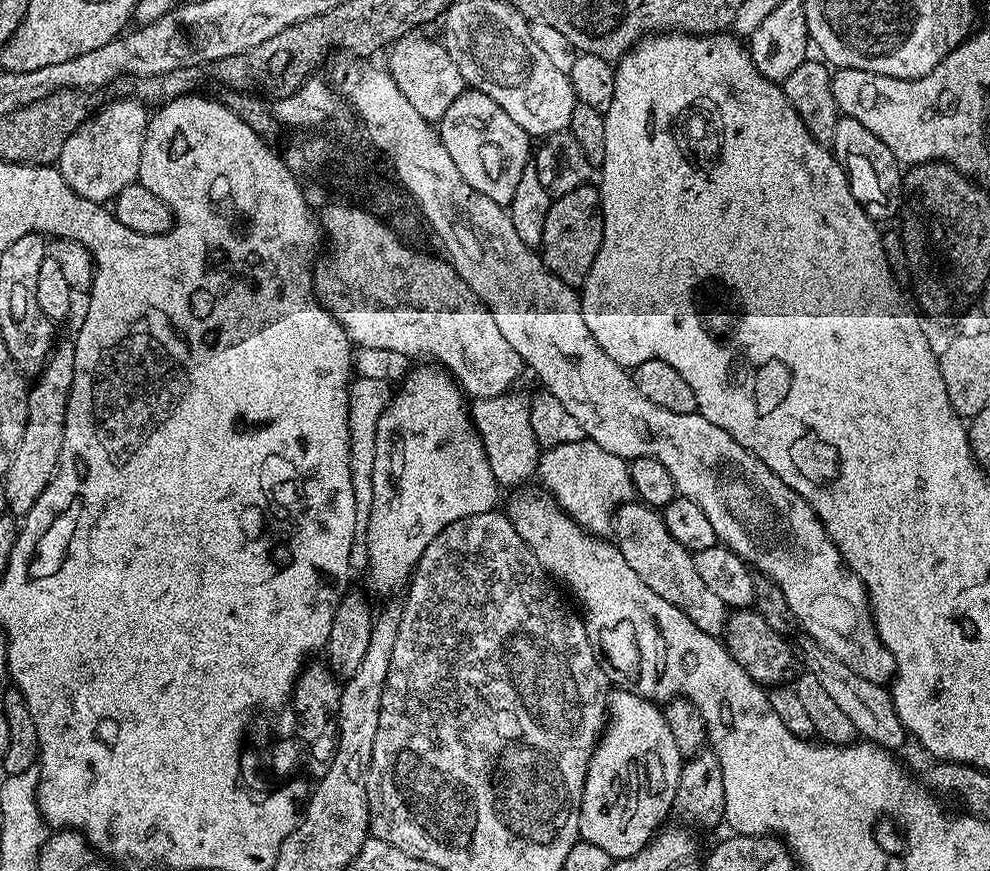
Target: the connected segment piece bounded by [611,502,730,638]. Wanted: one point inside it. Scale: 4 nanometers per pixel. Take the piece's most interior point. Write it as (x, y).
(639, 532)

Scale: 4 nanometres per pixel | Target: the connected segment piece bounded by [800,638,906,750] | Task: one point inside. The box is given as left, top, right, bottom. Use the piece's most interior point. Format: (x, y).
(869, 706)

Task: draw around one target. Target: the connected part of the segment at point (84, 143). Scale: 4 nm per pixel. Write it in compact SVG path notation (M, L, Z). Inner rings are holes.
M112 100L105 108L100 108L97 112L95 109L84 124L78 126L78 130L74 130L70 138L66 138L66 144L62 146L58 167L70 190L74 190L90 202L104 204L114 201L120 190L136 182L140 174L142 142L148 129L149 119L149 109L144 109L136 100Z

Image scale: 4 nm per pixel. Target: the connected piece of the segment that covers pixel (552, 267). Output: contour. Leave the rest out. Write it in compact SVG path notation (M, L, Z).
M580 182L565 196L556 196L546 214L546 226L542 230L539 251L544 257L544 265L562 282L573 286L583 285L590 266L602 246L604 219L600 209L600 190L588 182Z

